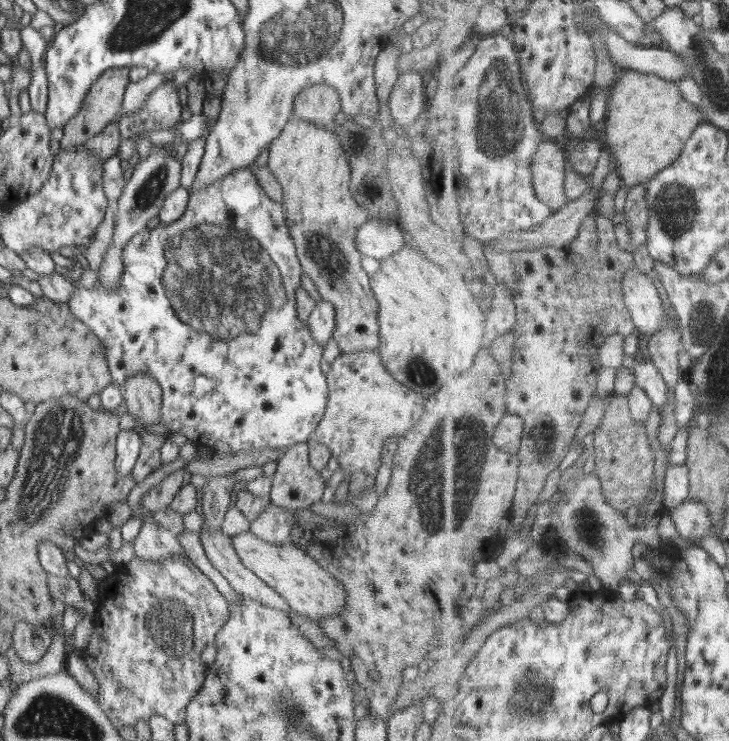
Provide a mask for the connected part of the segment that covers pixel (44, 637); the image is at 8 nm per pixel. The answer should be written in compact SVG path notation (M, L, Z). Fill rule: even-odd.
M23 620L17 621L12 647L25 663L38 662L51 645L52 630L48 625L38 627Z

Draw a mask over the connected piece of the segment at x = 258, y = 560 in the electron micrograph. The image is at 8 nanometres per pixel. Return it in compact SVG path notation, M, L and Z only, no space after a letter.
M250 530L235 534L231 537L231 544L245 567L284 598L294 612L318 622L343 611L347 601L345 586L298 544L270 544Z

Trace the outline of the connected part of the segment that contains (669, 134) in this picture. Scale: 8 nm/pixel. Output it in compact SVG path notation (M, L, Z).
M629 69L618 84L613 86L612 92L609 116L603 123L607 127L606 146L610 147L618 160L618 170L630 189L647 184L662 170L680 160L694 133L708 121L707 114L684 94L678 81L670 81L658 74Z

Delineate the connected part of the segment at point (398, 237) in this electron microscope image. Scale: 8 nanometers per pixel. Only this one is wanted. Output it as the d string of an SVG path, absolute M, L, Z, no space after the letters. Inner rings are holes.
M368 218L358 227L355 242L358 242L358 248L362 254L383 259L402 248L403 233L399 225L388 224L377 218Z

